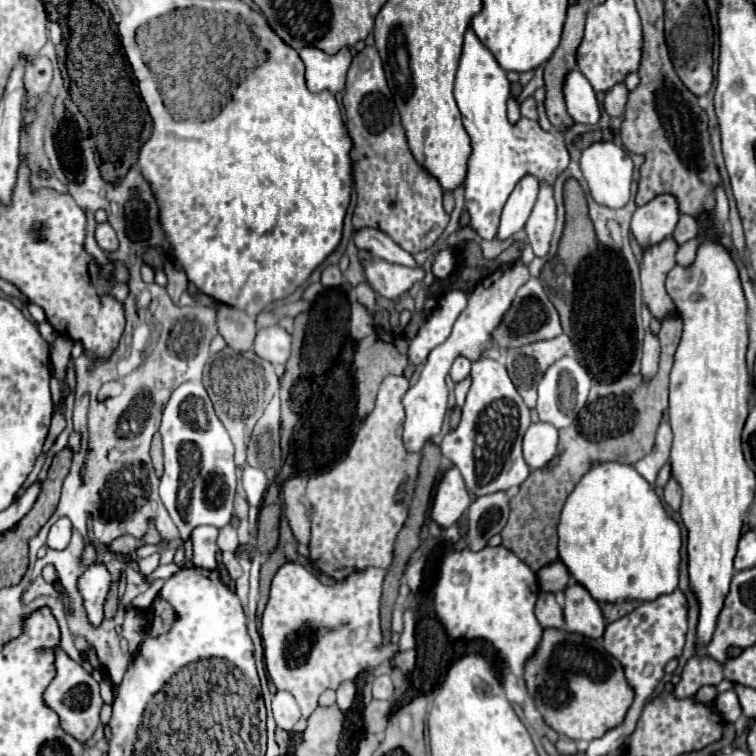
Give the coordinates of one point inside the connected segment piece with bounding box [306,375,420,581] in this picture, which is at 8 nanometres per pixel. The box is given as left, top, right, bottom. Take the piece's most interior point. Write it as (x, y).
(355, 519)

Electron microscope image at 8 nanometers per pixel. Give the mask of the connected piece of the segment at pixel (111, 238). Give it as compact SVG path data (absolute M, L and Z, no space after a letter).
M104 225L104 227L106 229L96 229L96 241L104 253L112 253L118 249L118 237L110 225Z

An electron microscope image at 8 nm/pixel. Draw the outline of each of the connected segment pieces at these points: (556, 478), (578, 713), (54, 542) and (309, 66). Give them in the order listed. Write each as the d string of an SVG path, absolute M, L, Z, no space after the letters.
M666 317L662 321L660 327L660 369L656 373L656 377L652 381L644 381L642 375L626 375L610 385L594 385L588 397L586 407L578 413L578 419L566 427L560 429L560 443L558 443L558 457L556 463L550 469L538 469L532 471L526 479L526 483L522 483L522 487L518 489L518 493L512 497L512 509L510 509L510 519L506 523L506 527L502 529L502 543L504 547L508 547L510 551L516 553L518 559L522 559L532 571L542 569L544 565L552 563L558 559L558 519L560 519L560 511L564 507L566 497L570 495L570 491L576 487L576 483L580 481L580 477L596 463L602 461L618 461L618 463L636 463L640 461L644 455L648 455L652 451L654 445L654 435L658 429L658 423L662 421L662 415L668 407L668 373L672 369L674 363L674 353L676 347L680 343L680 333L682 333L682 321L680 317Z
M550 627L544 629L538 649L524 665L524 681L526 681L526 689L528 689L530 697L536 703L536 709L544 717L544 721L556 733L566 735L574 741L598 739L608 729L620 725L634 699L634 691L626 683L622 665L602 647L602 639L586 639L584 635L574 635L564 629L550 629Z
M58 521L56 525L50 529L50 537L48 537L48 545L54 549L64 549L70 541L70 531L58 531Z
M304 47L300 51L300 59L306 65L306 87L312 93L324 89L330 93L338 93L344 89L346 73L352 63L348 47L342 47L336 55L326 55L316 47Z

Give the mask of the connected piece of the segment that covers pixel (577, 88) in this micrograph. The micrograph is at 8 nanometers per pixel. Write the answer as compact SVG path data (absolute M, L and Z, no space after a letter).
M578 69L570 71L570 75L566 75L564 99L566 99L568 113L576 123L588 123L588 125L598 123L600 107L598 107L596 93L590 87L588 79Z

